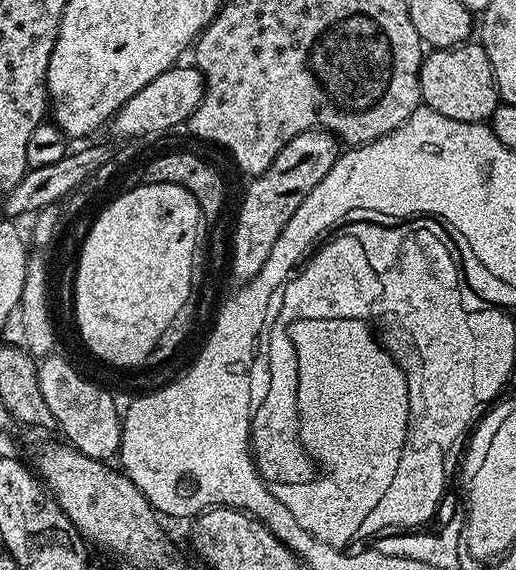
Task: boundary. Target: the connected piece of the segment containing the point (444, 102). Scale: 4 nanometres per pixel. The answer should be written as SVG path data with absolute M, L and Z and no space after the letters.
M472 45L432 50L420 66L420 97L423 105L450 116L450 120L487 123L498 105L496 77L483 45Z

